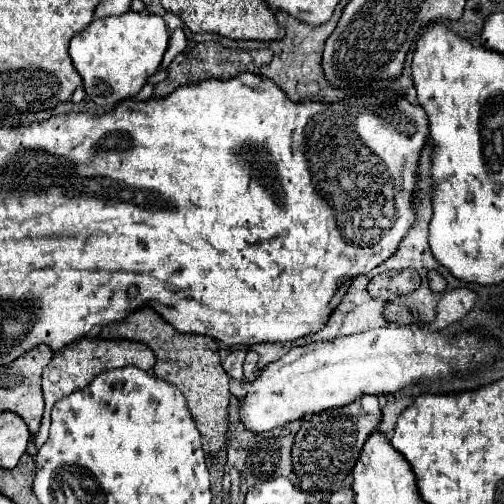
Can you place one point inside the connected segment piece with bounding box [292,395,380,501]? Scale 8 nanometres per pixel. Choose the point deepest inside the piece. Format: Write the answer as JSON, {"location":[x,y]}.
{"location":[333,441]}

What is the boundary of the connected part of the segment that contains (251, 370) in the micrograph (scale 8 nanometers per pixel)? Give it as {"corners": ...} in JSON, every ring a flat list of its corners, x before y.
{"corners":[[248,351,246,355,246,361,244,361,243,372,244,381,254,381,256,378,256,363,258,363,258,357,256,357,256,351]]}

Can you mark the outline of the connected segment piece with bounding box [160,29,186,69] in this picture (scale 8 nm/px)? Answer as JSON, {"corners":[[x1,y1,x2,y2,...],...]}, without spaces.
{"corners":[[176,29,172,31,172,37,170,37,170,45,164,53,164,59,162,59,162,65,160,69,168,69,168,65,174,61,174,57,186,47,186,37,184,37,184,31,182,29]]}

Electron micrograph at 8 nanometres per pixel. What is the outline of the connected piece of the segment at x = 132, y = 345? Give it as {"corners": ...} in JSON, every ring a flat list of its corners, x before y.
{"corners":[[80,339,68,347,64,347,62,351,54,353,52,361,44,367,44,379,42,379,42,391,44,391,45,408,40,429,34,439,34,443,38,449,47,441,51,424,51,411,54,401,66,397,68,393,74,393,78,389,84,389,86,385,92,383,92,379,96,375,100,375,102,371,110,371,116,367,140,367,142,371,150,371,156,363,154,353,144,345,144,343,136,343,136,341,104,341,104,339]]}

